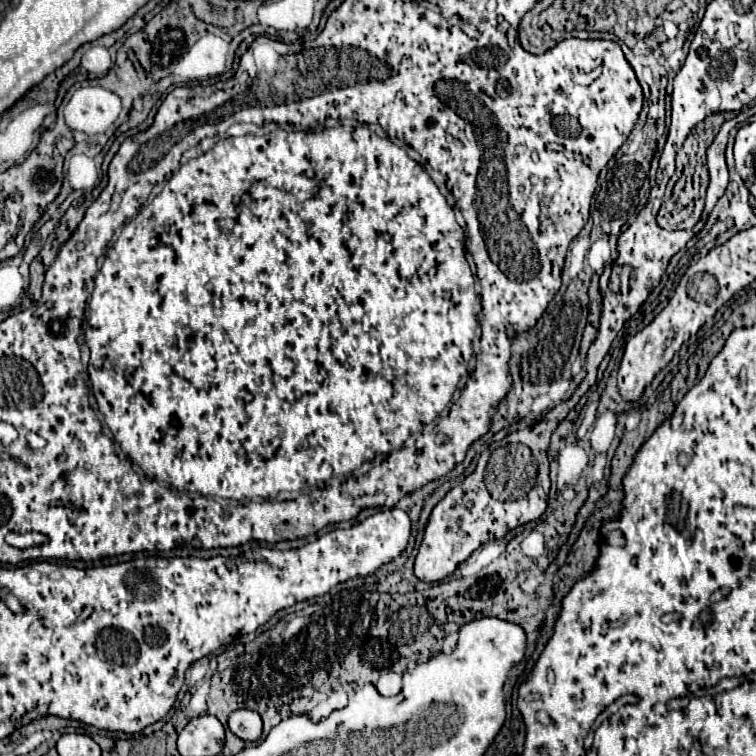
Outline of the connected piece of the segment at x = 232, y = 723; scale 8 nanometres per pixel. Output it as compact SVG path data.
M239 709L233 711L229 715L229 729L243 741L253 743L259 741L261 731L263 731L263 723L257 711L249 711L249 709Z

